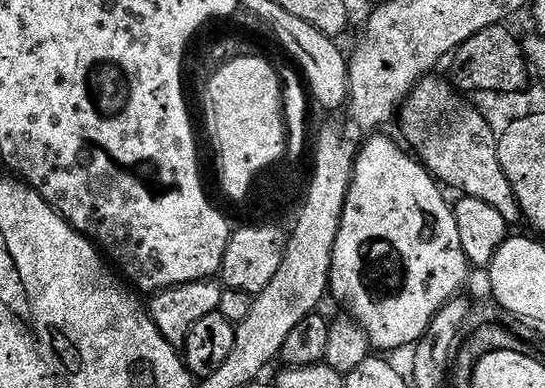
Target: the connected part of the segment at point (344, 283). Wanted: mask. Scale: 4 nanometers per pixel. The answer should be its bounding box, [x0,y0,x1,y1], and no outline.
[328,134,471,350]

